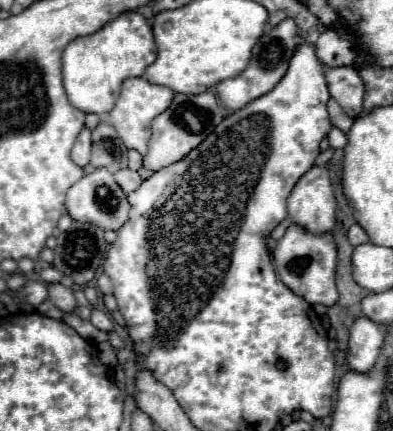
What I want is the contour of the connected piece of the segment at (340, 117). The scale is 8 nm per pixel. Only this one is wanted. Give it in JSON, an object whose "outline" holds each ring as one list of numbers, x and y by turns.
{"outline":[[333,98,327,102,327,110,329,110,329,118,331,118,331,124,333,126,337,126,339,130,343,130,343,132,347,132,351,126,353,126,353,118,349,118,343,110,341,110,341,106,337,104,337,102,333,102]]}

